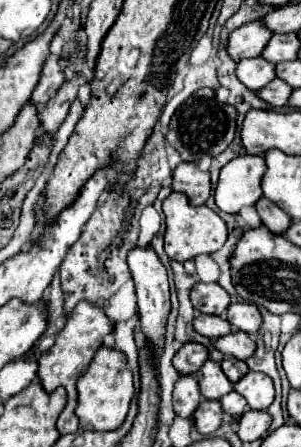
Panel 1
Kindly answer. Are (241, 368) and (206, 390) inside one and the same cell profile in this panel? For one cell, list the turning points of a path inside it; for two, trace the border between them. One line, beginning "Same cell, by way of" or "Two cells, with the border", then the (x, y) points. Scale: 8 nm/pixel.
Two cells, with the border (220, 363), (221, 368), (225, 373), (225, 376), (227, 376), (227, 378), (234, 385)

